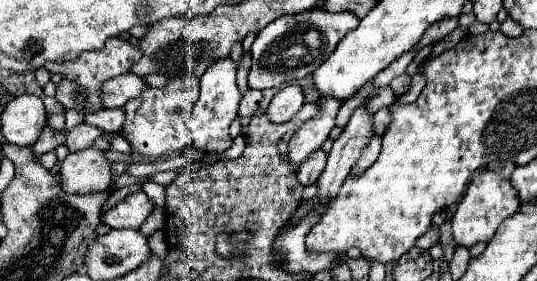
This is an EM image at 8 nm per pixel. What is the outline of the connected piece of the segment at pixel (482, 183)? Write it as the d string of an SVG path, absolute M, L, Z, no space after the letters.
M482 171L468 185L468 189L452 217L452 235L454 235L456 245L470 249L472 245L476 245L480 241L488 243L488 239L492 239L492 235L496 233L496 227L504 219L514 215L518 209L520 209L520 201L518 201L514 187L510 185L510 181L494 171Z

